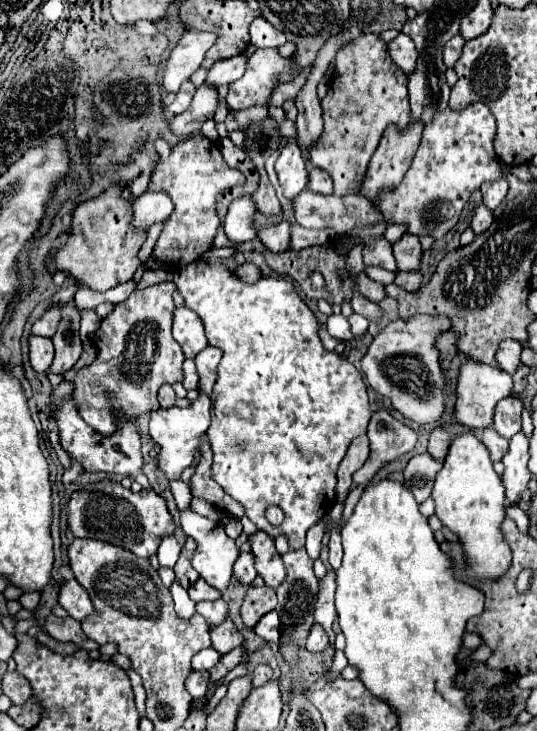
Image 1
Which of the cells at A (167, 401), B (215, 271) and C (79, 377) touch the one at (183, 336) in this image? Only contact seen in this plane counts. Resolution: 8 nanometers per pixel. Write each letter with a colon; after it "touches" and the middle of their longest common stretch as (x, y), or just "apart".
A: apart
B: touches (201, 321)
C: touches (173, 336)

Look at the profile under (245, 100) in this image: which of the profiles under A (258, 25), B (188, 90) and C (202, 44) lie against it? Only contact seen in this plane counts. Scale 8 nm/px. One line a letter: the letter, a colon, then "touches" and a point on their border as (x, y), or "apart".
A: touches (268, 47)
B: apart
C: apart

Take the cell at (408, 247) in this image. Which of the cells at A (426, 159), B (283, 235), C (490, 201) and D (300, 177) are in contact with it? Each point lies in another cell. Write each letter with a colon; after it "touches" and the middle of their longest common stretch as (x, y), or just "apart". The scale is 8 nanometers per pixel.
A: touches (413, 234)
B: apart
C: apart
D: apart

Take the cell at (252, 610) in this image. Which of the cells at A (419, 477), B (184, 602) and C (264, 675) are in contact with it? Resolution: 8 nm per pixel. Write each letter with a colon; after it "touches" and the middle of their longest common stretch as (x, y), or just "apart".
A: apart
B: apart
C: apart

